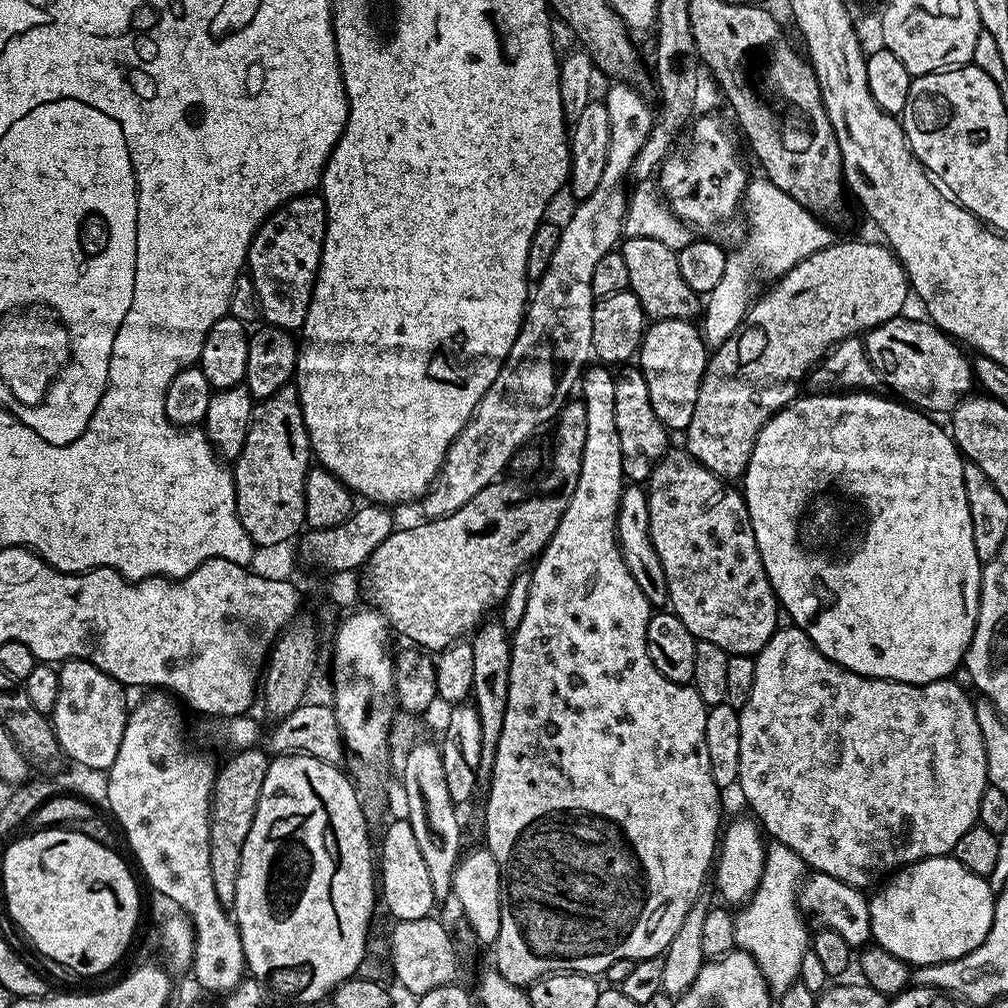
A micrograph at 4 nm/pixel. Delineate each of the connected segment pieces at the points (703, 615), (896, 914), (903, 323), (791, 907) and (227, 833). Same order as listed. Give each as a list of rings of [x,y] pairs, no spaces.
[[[669,450],[660,458],[660,463],[656,465],[651,476],[646,481],[646,491],[648,493],[648,506],[650,508],[650,538],[654,542],[654,548],[658,550],[658,558],[662,558],[662,570],[666,570],[666,582],[668,583],[668,604],[671,611],[675,612],[682,622],[686,622],[686,630],[694,634],[697,640],[714,642],[714,646],[722,646],[722,650],[734,656],[755,656],[770,642],[770,638],[776,632],[778,621],[778,601],[774,590],[770,586],[770,578],[766,578],[766,570],[762,566],[762,554],[758,554],[758,542],[754,538],[754,526],[750,522],[748,507],[743,495],[736,492],[731,483],[725,482],[710,470],[706,470],[687,450]]]
[[[955,855],[916,860],[891,873],[871,893],[868,909],[872,940],[909,966],[957,960],[982,946],[986,934],[990,934],[996,898],[993,885],[966,870]]]
[[[901,314],[890,322],[882,322],[863,337],[870,362],[881,381],[889,384],[901,401],[932,414],[951,413],[974,388],[969,357],[964,357],[961,345],[935,324],[924,318],[907,320],[906,317]]]
[[[772,840],[764,849],[762,878],[752,897],[734,916],[736,948],[752,955],[758,970],[764,975],[768,991],[773,994],[784,992],[799,981],[802,954],[810,950],[809,925],[798,903],[800,885],[805,876],[806,865],[803,858],[794,854],[790,846]]]
[[[260,746],[235,751],[224,766],[217,771],[215,790],[212,792],[210,824],[210,870],[214,890],[225,911],[236,907],[238,869],[241,865],[242,846],[254,820],[258,798],[261,797],[262,783],[269,769],[271,755]]]

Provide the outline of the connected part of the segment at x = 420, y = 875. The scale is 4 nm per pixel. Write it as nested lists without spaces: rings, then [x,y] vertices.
[[[407,818],[396,820],[378,840],[378,892],[393,921],[426,918],[438,904],[431,885],[429,870],[422,858],[413,827]]]

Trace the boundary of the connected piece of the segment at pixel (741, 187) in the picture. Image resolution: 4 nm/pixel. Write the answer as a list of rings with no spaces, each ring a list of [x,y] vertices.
[[[699,116],[691,121],[687,129],[688,141],[671,151],[660,165],[658,187],[679,220],[697,233],[716,234],[712,232],[718,231],[727,222],[728,216],[741,211],[750,173],[740,157],[741,141],[733,125],[728,125],[720,116]]]

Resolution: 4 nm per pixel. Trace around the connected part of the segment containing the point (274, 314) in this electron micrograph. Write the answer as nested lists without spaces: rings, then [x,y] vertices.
[[[320,194],[295,196],[275,212],[271,212],[260,228],[252,236],[248,247],[246,274],[254,282],[254,290],[258,294],[260,315],[265,325],[274,328],[285,328],[290,333],[303,329],[308,307],[312,301],[312,288],[316,284],[316,271],[320,268],[320,255],[326,238],[328,211],[324,205],[324,197]]]

